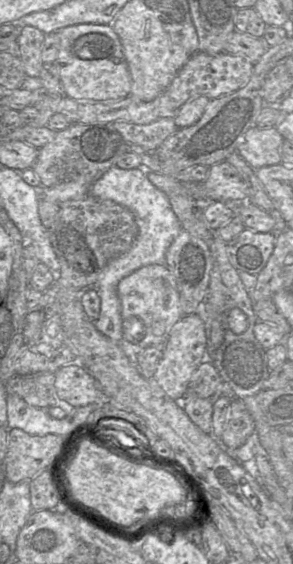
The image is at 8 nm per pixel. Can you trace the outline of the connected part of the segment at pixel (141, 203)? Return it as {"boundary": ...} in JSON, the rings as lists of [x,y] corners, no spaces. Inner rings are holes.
{"boundary":[[[114,165],[90,185],[88,194],[98,199],[114,201],[128,208],[134,214],[139,228],[132,248],[110,263],[96,287],[92,287],[97,290],[101,299],[100,313],[94,321],[95,327],[112,341],[120,342],[122,319],[121,304],[117,294],[119,282],[143,266],[165,264],[166,251],[182,230],[182,226],[171,208],[169,196],[151,183],[144,168],[123,169]]]}

